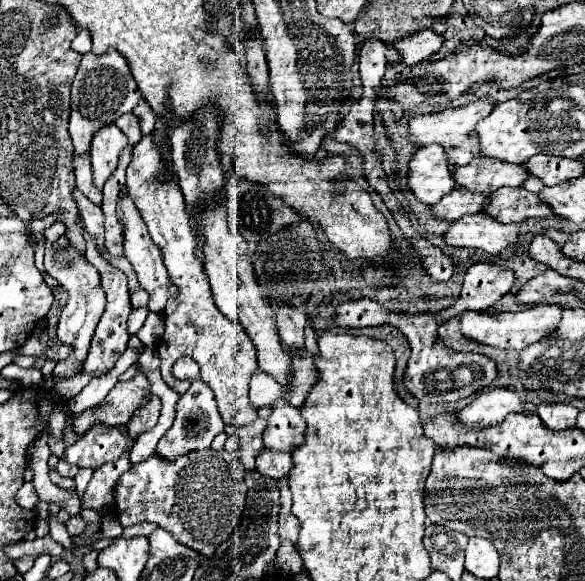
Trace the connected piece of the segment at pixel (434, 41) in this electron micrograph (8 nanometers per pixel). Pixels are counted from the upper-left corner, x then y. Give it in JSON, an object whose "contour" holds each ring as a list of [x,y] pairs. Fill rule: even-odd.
{"contour":[[[421,30],[417,34],[411,34],[409,38],[403,38],[395,48],[403,54],[405,66],[415,66],[423,60],[427,60],[431,54],[435,54],[443,44],[443,36],[435,34],[431,30]]]}

